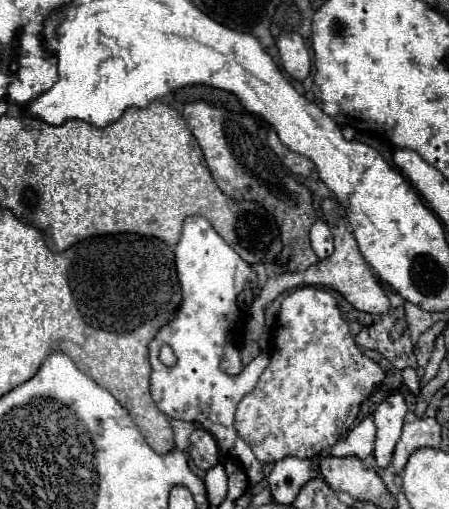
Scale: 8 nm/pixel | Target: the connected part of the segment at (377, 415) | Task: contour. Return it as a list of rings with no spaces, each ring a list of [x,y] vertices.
[[[395,390],[391,396],[387,396],[383,402],[377,404],[373,412],[375,426],[377,426],[377,440],[375,440],[375,452],[373,452],[375,466],[381,466],[381,468],[389,466],[395,444],[401,436],[405,414],[407,414],[407,404],[401,390]]]

